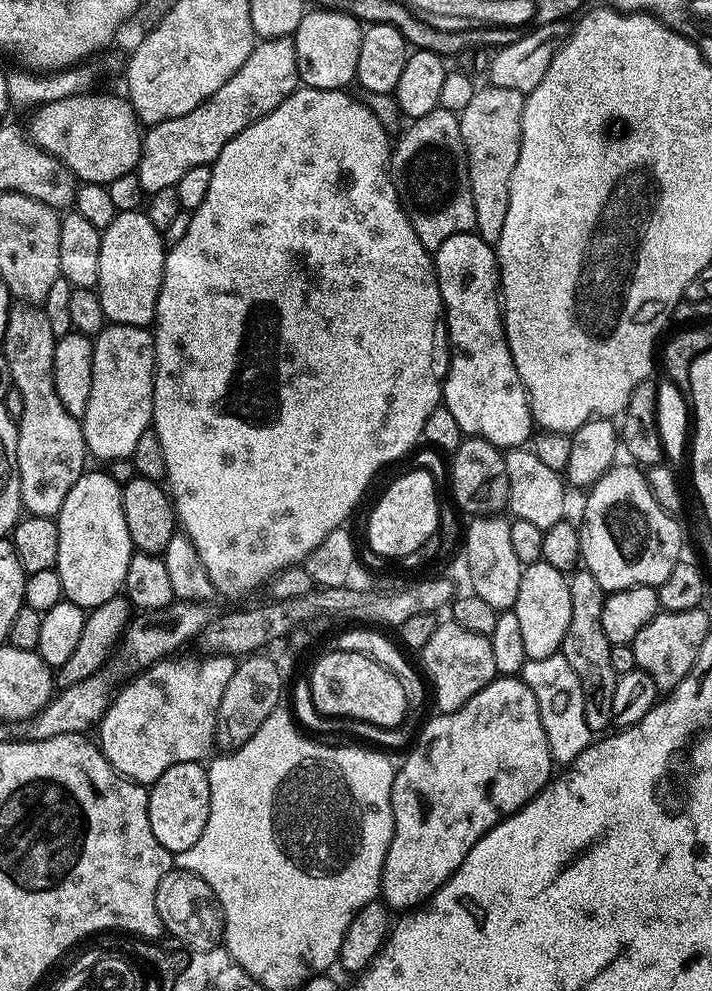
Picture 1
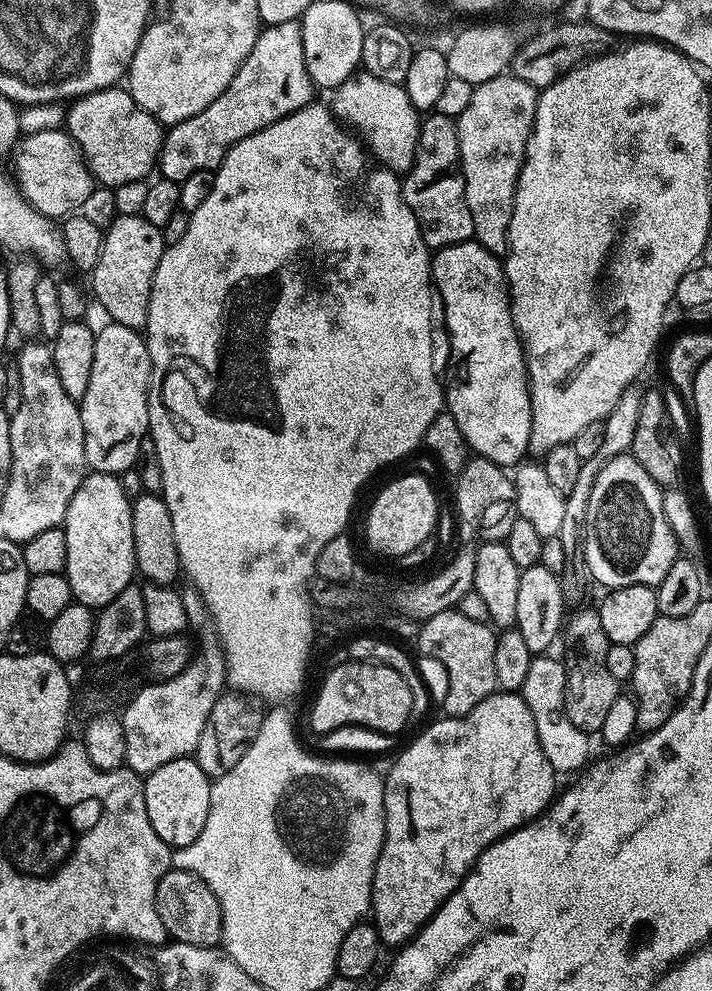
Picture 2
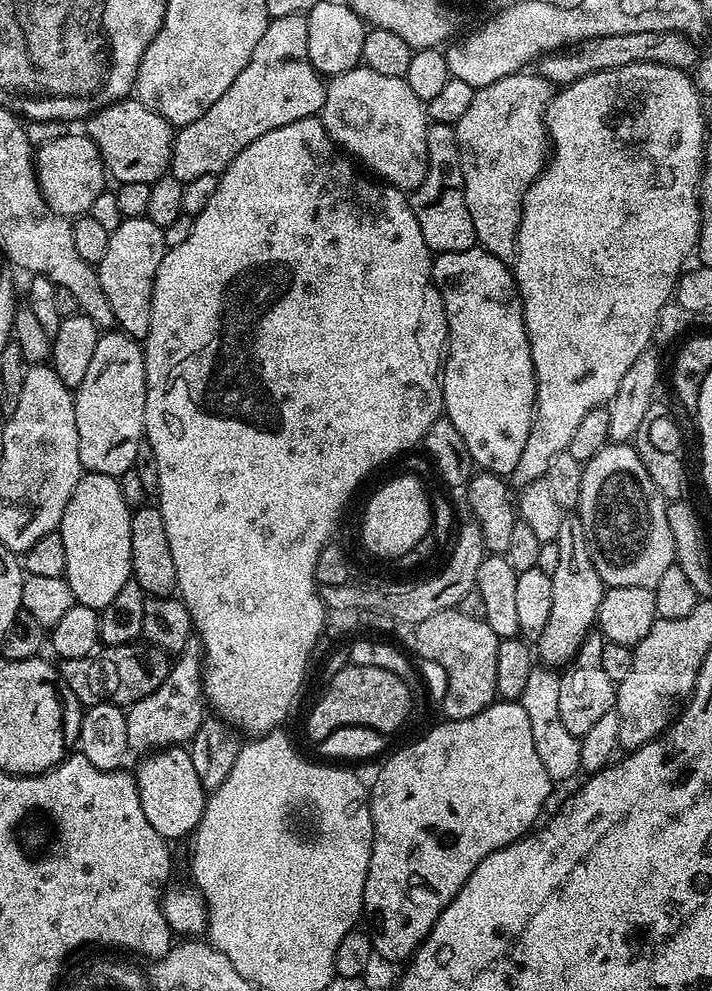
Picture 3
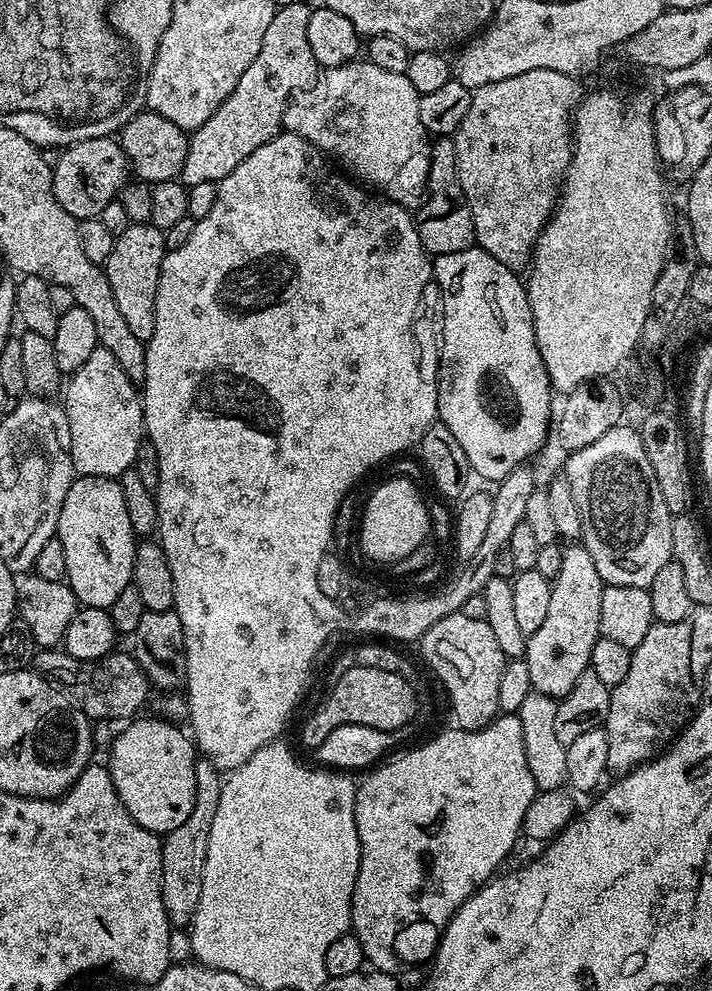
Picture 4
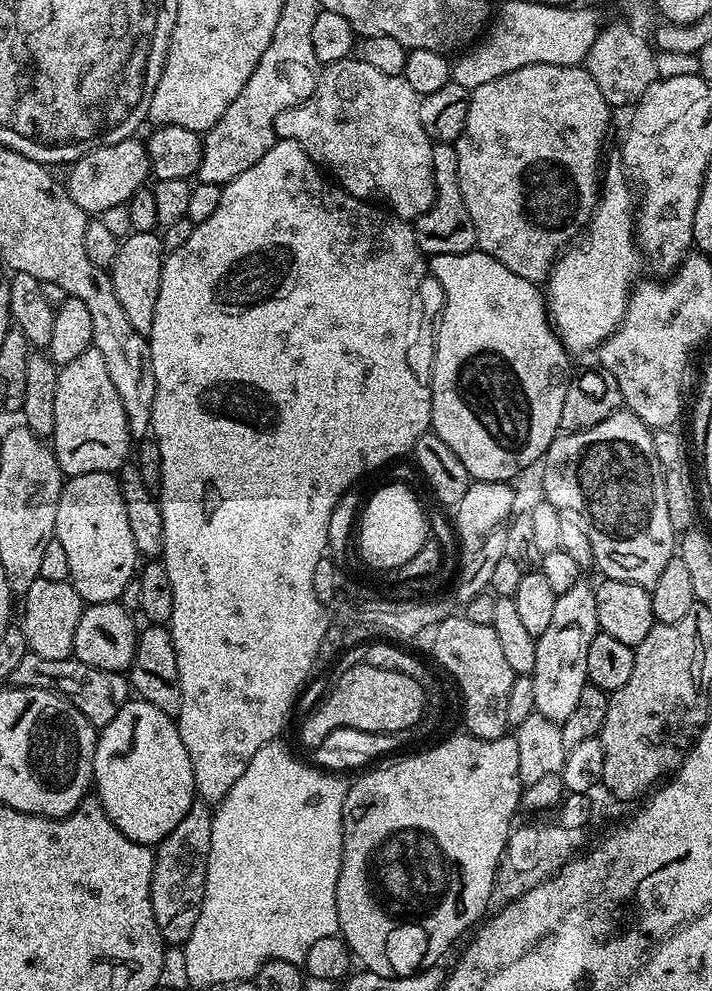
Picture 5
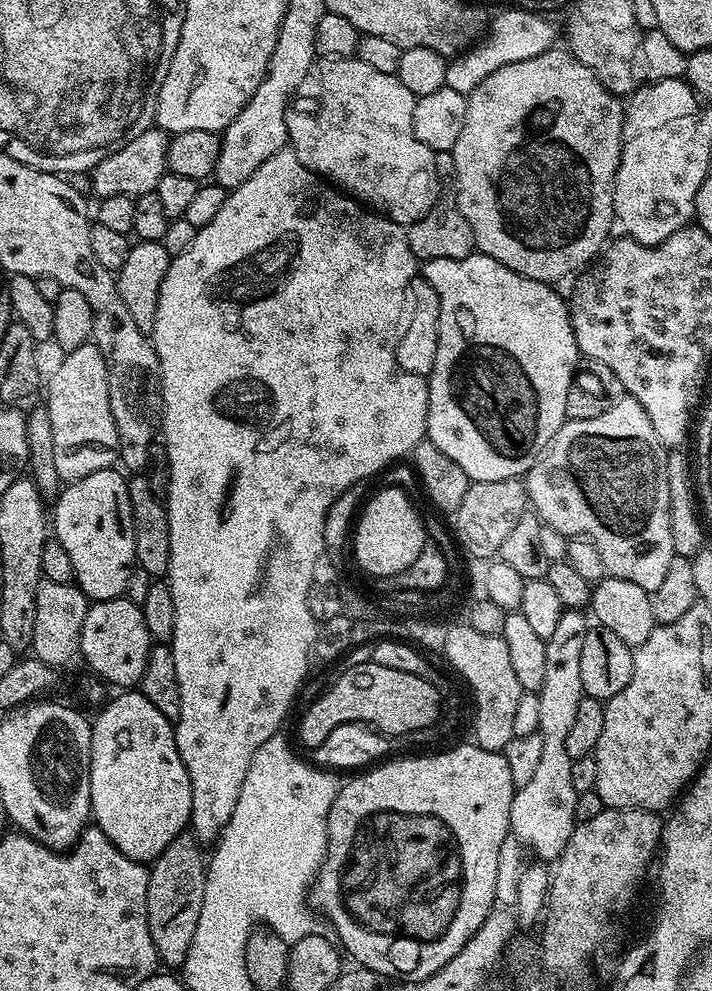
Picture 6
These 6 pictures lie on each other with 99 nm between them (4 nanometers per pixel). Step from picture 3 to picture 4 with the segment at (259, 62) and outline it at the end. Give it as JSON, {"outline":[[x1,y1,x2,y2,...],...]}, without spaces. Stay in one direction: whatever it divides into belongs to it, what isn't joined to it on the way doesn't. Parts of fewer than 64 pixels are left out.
{"outline":[[283,4,277,7,274,18,270,18,270,27,262,37,262,50,258,58,250,62,246,74,238,78,238,86,230,90,230,98,202,122,202,126,191,129,186,150,186,162,182,162,179,181,188,188,202,182,216,184,230,170,246,162,258,146,266,146,280,135,284,123,284,111,288,101,297,92,311,86,318,75,318,65,314,50,306,38,306,29,310,26,312,8,304,4]]}

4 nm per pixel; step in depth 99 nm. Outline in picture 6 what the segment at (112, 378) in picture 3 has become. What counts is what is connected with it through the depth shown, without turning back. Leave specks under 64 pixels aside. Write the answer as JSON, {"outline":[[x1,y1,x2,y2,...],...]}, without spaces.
{"outline":[[89,342,78,346,78,350,73,352,63,353,60,365,52,372,52,377,47,377,46,388,48,384,48,401,46,401,46,407,50,414,50,427,54,429,54,466,58,466,58,474,61,481,71,482,73,480,81,480,86,478,86,474,94,474,98,470,103,468,113,467,117,463,120,454,120,443,118,442,118,430,114,426,114,418,110,414,110,394,108,393,108,375,106,374,106,362,102,358,102,354,98,350,98,346,94,342]]}

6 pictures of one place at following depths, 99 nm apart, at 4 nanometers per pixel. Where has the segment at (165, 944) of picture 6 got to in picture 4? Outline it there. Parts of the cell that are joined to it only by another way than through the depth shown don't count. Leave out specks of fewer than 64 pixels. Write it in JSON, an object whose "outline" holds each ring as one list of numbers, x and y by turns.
{"outline":[[203,758,196,761,196,789,194,810,182,826,170,830,162,840,162,902,173,925,191,925,192,913,202,898,202,874,206,866,206,846,210,842,210,826,214,822,214,810,218,810,218,798,222,794,221,769,215,768]]}

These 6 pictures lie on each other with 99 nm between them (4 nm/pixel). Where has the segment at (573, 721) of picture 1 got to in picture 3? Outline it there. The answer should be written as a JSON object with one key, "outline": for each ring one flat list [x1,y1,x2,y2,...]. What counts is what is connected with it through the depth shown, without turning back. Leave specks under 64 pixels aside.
{"outline":[[548,666,533,667,530,679,518,703,522,710,526,710,530,718,530,730,534,733,534,746,538,750,538,758,542,758,542,766,546,766,546,774,554,782,568,780,580,767,580,737,572,736,566,726,562,726,562,718,558,714,558,686,560,685,560,672]]}

